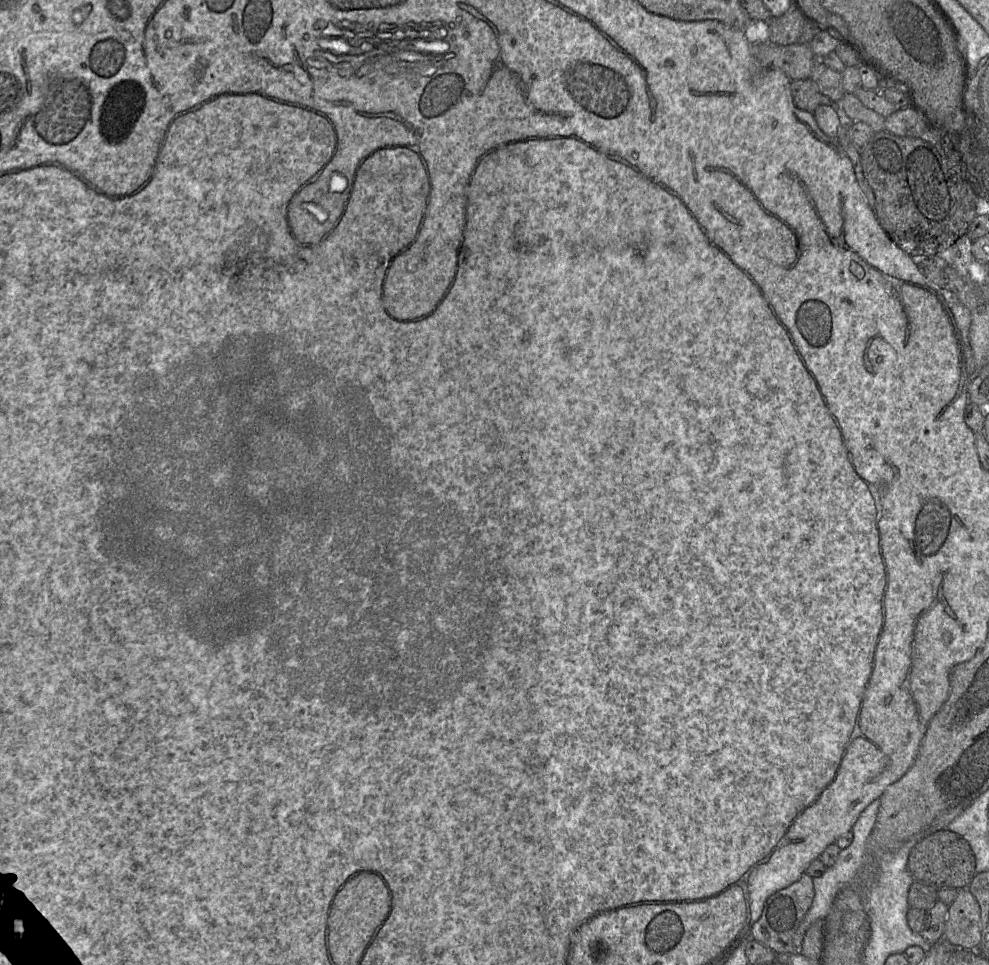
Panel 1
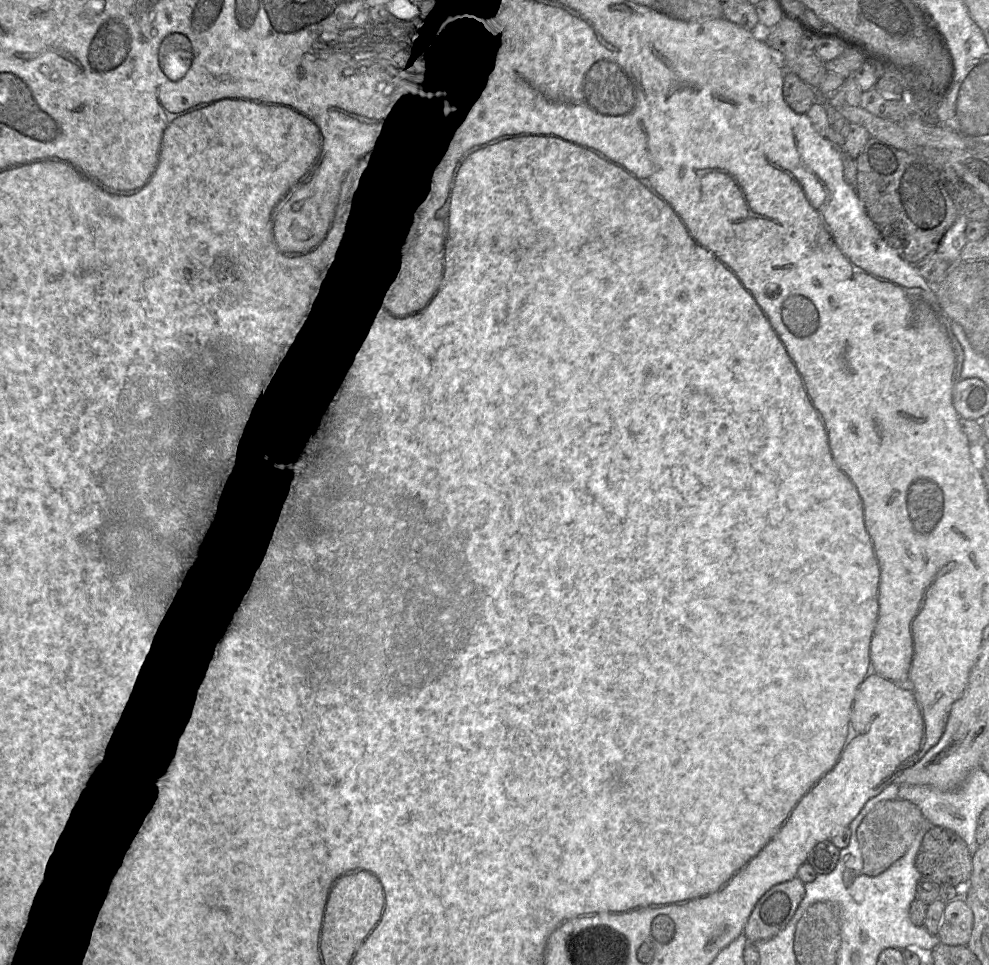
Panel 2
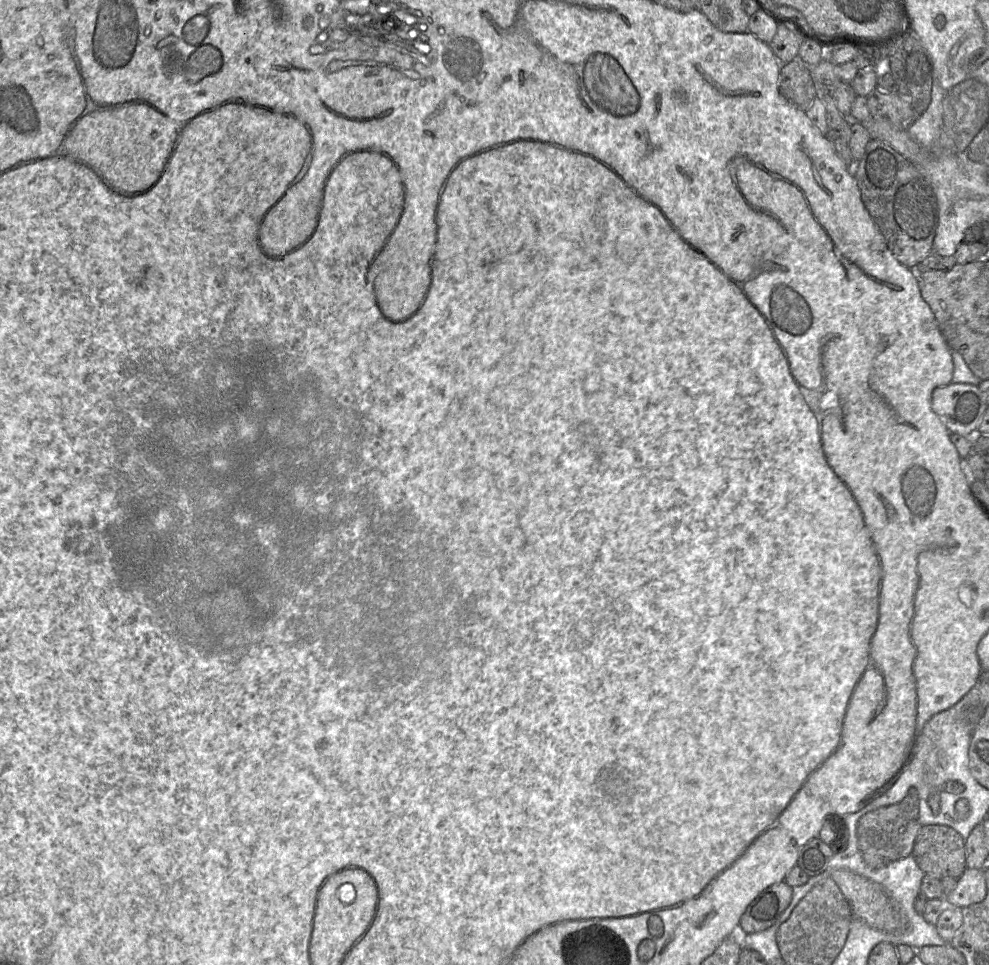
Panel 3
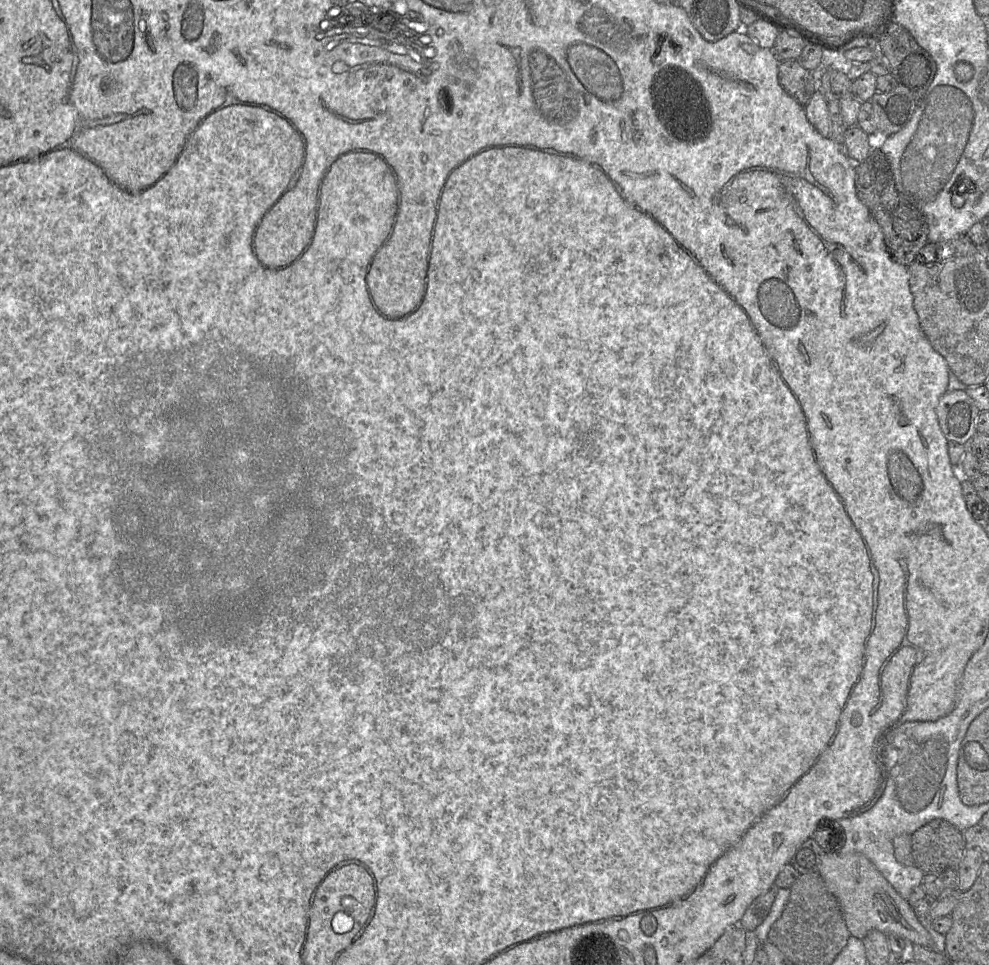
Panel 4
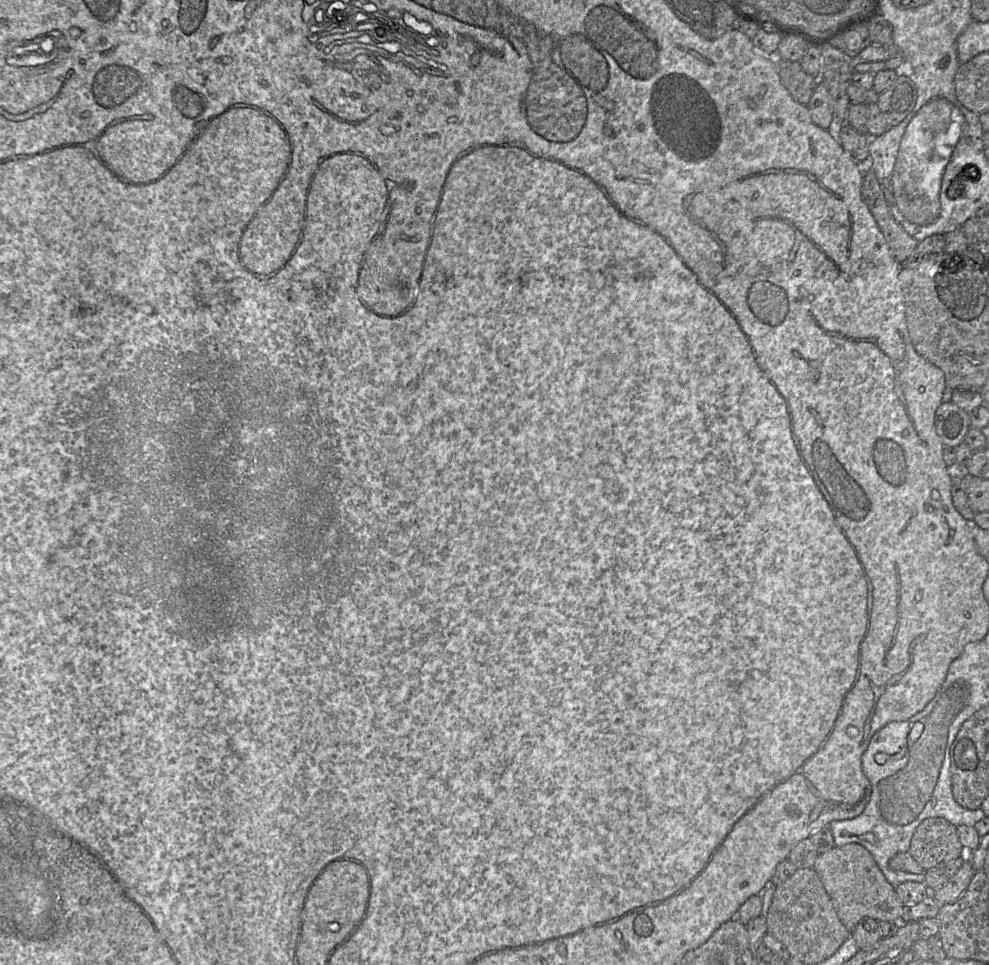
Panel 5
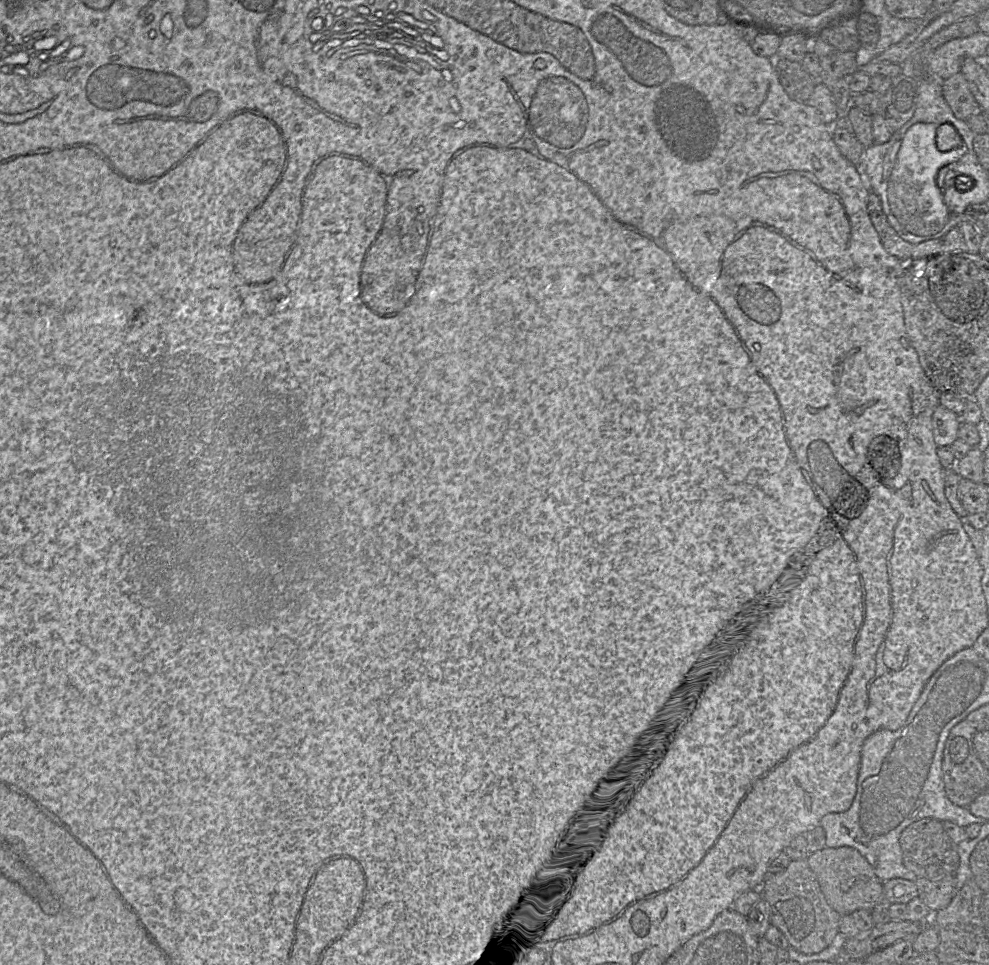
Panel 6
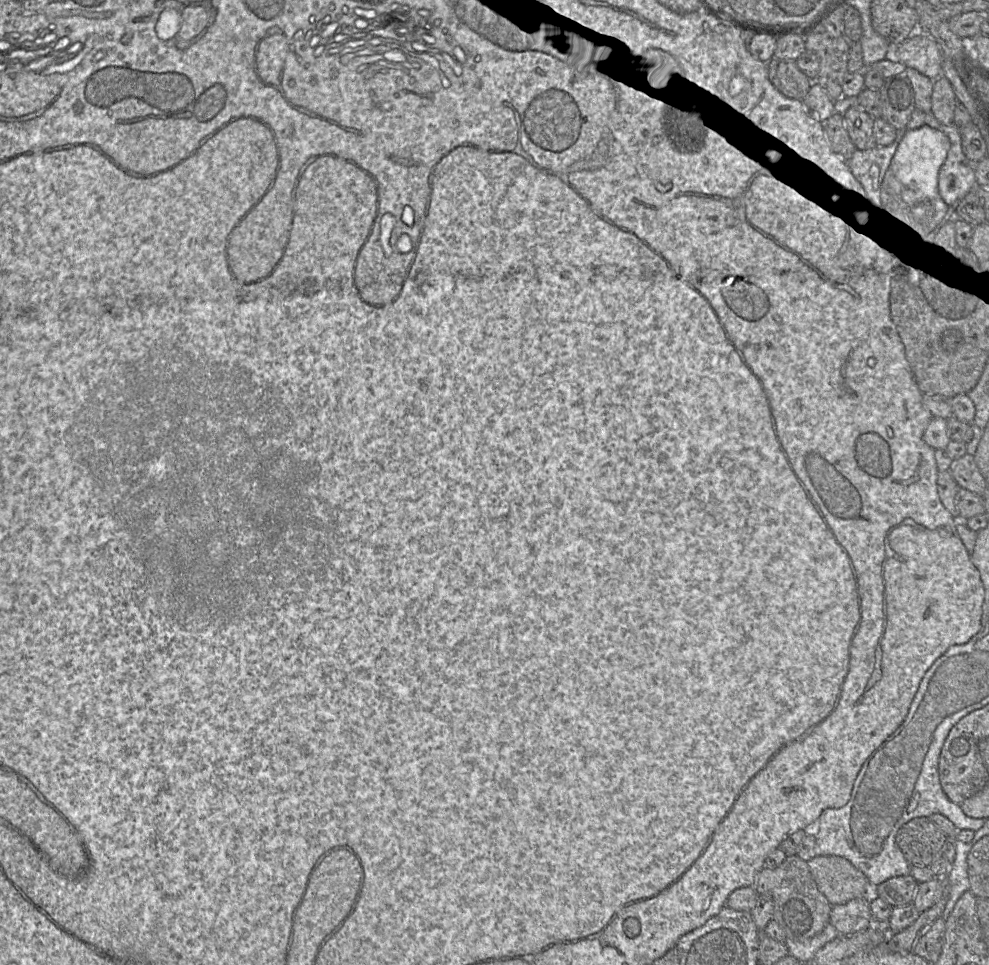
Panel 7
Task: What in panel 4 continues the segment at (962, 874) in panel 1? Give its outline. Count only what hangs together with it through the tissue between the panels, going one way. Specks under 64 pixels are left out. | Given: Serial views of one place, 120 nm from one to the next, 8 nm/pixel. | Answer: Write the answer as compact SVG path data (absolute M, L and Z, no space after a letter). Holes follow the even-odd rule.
M933 819L911 835L914 865L925 874L941 875L947 869L958 869L967 844L955 825L944 819Z

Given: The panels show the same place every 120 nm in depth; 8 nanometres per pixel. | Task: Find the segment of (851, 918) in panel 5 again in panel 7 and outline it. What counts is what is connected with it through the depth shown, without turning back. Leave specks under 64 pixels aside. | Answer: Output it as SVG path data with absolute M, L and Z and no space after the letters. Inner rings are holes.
M815 856L807 861L818 889L831 905L844 904L855 898L870 898L874 888L867 877L841 856Z

